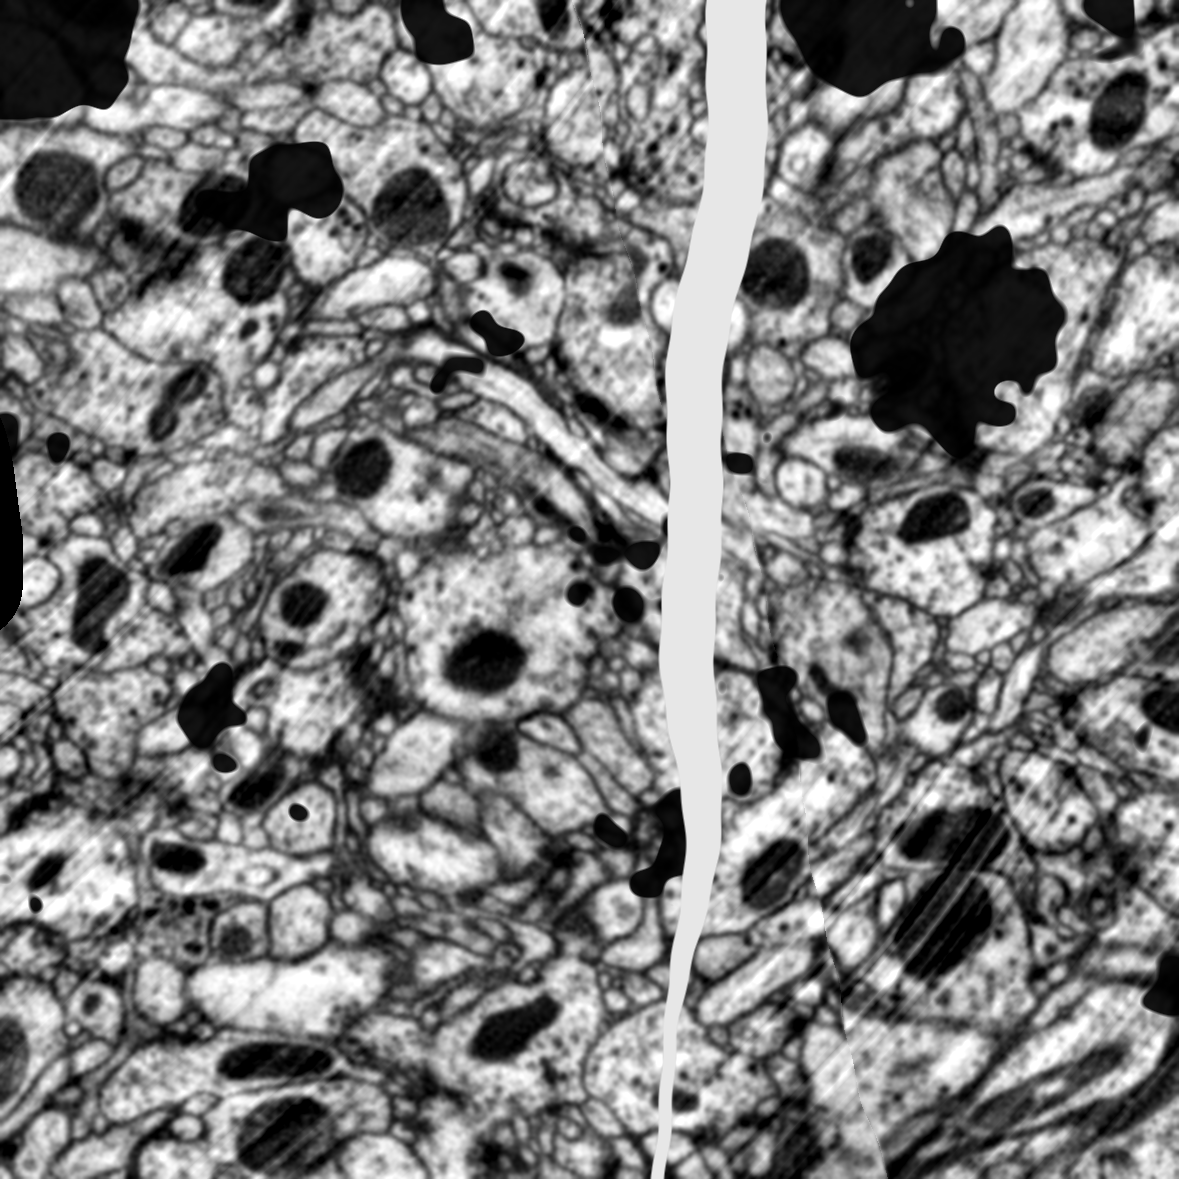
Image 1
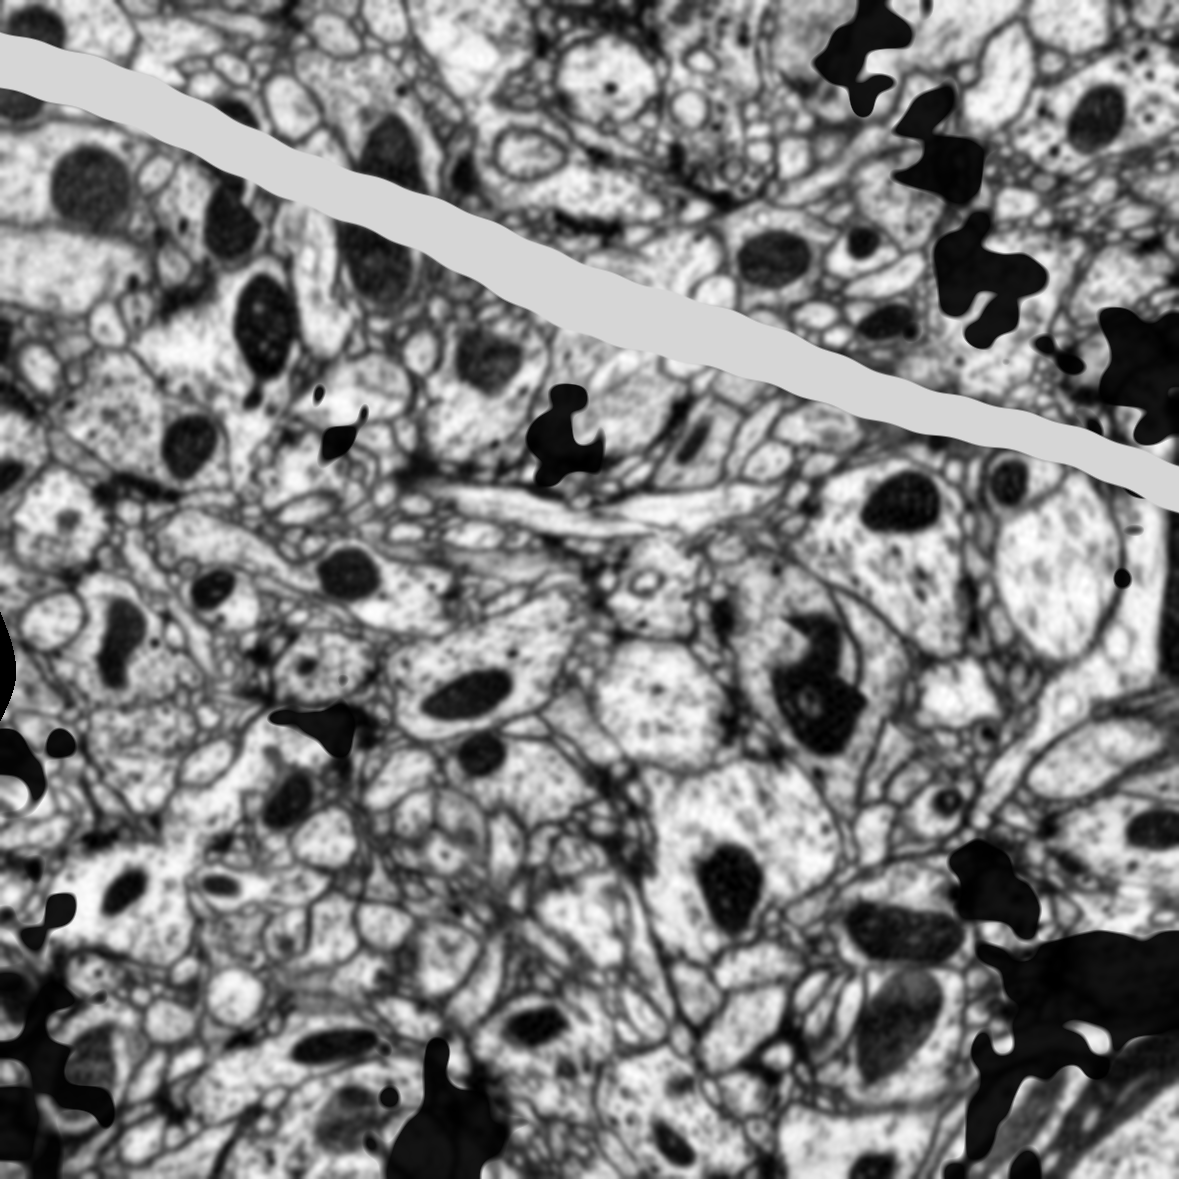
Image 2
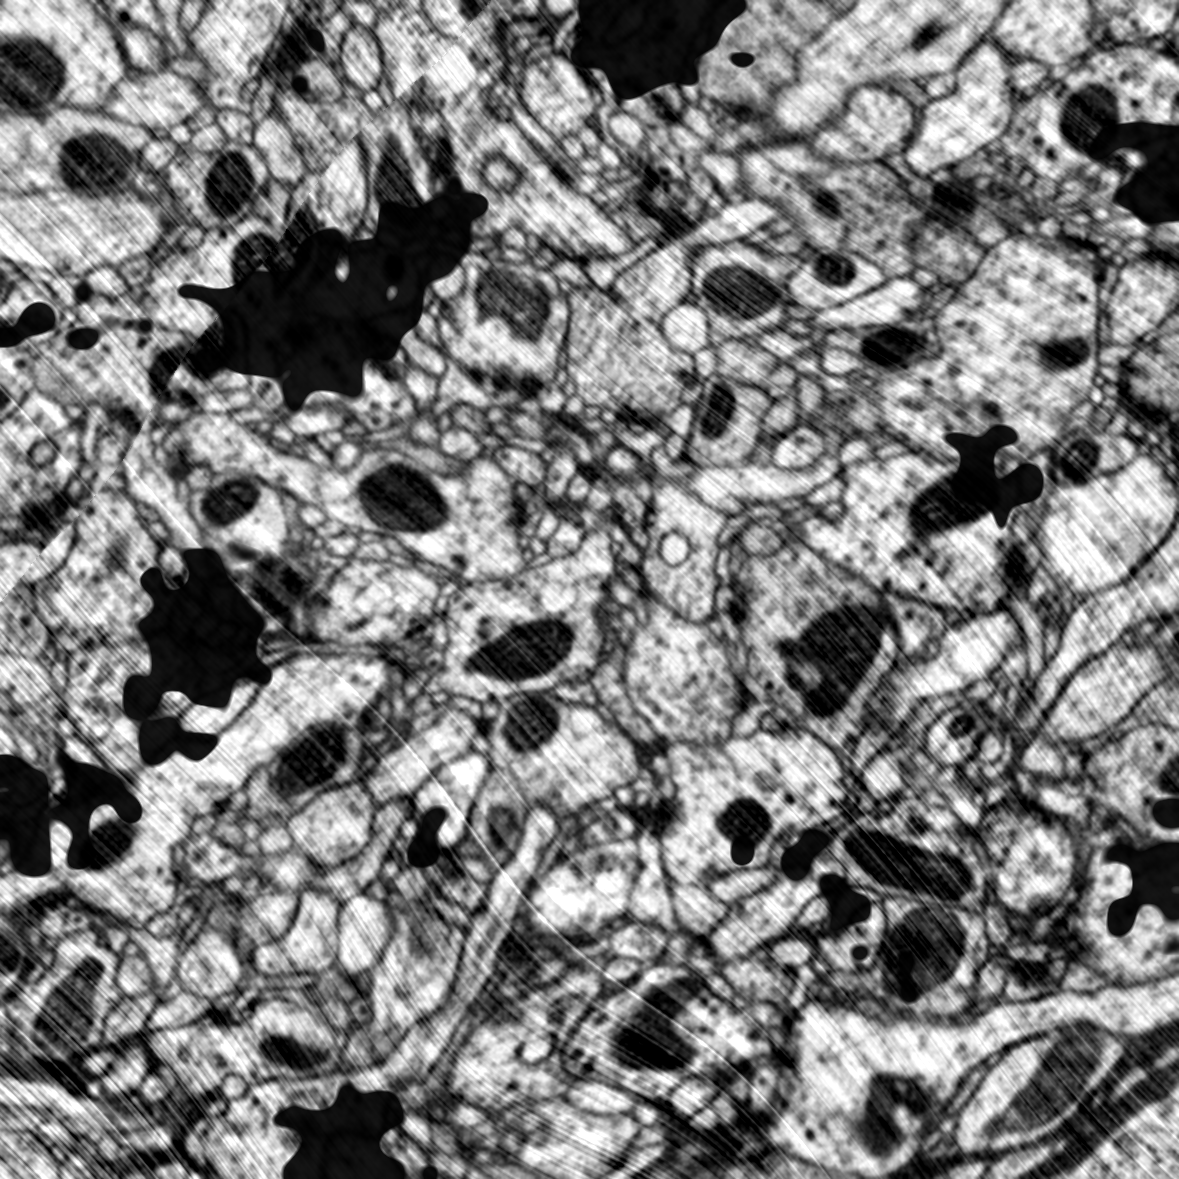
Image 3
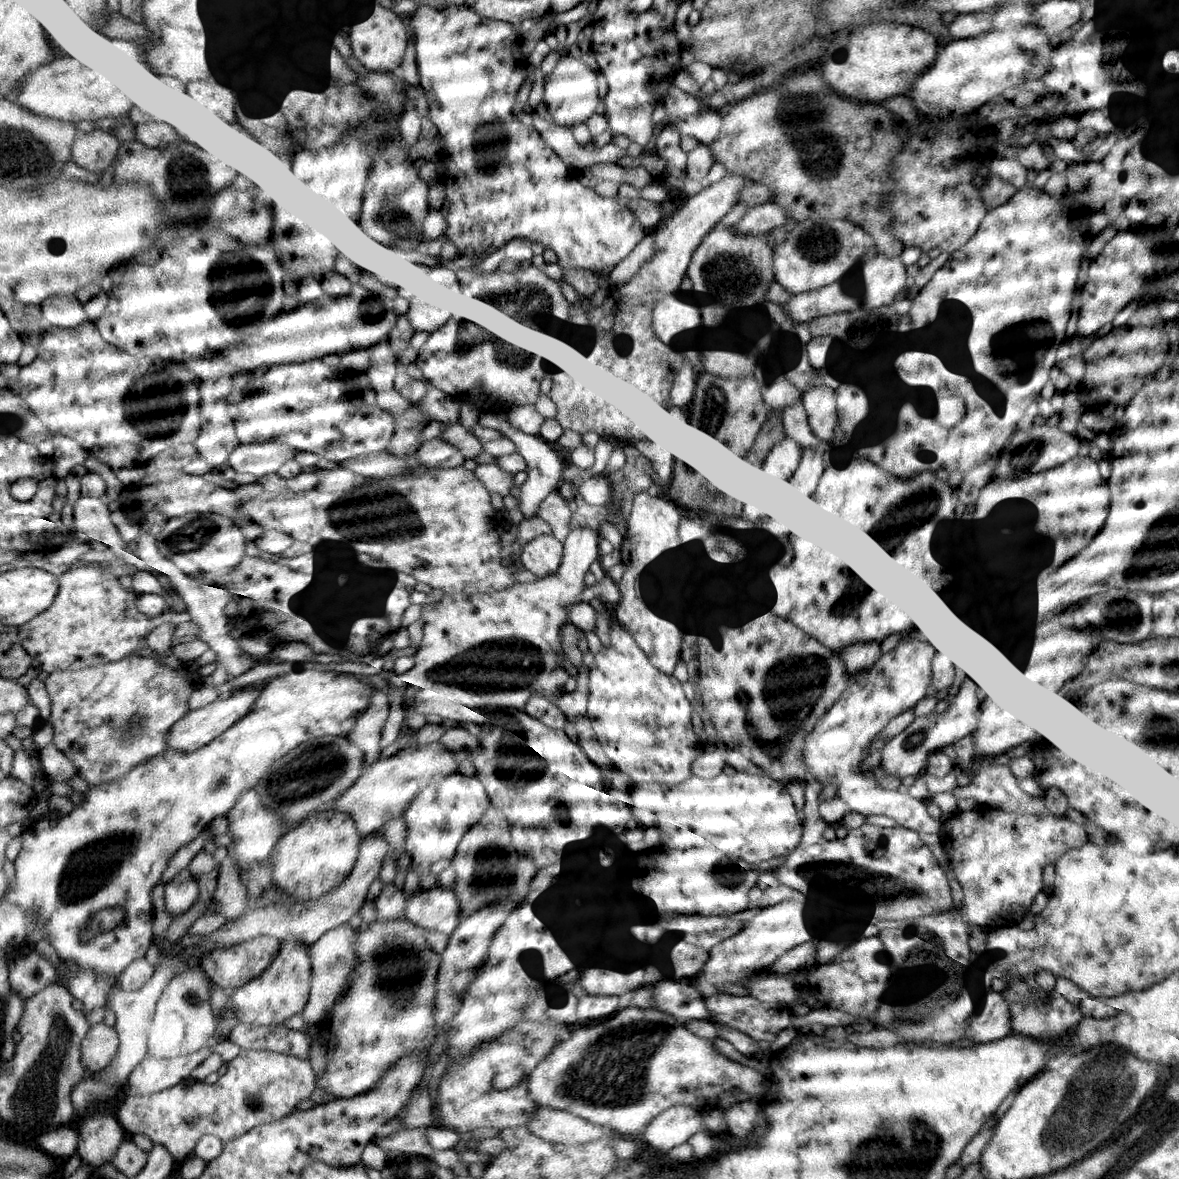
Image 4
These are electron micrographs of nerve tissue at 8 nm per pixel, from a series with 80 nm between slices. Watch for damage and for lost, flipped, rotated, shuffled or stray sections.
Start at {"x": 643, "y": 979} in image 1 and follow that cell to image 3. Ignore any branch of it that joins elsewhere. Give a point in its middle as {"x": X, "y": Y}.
{"x": 639, "y": 941}

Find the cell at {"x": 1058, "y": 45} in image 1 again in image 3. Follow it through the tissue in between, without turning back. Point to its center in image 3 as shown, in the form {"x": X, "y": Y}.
{"x": 957, "y": 124}

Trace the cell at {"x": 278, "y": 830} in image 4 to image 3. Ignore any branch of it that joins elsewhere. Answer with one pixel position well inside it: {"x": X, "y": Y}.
{"x": 259, "y": 786}

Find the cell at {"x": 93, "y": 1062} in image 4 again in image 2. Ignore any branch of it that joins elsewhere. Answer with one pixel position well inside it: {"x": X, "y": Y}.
{"x": 169, "y": 1022}

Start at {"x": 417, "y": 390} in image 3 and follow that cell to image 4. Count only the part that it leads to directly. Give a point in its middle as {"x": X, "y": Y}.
{"x": 385, "y": 366}

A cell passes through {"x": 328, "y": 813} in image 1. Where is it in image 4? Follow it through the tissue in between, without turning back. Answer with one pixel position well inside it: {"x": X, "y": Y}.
{"x": 317, "y": 853}

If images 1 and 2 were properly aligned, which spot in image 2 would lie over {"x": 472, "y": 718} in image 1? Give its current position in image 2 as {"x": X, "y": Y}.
{"x": 463, "y": 734}

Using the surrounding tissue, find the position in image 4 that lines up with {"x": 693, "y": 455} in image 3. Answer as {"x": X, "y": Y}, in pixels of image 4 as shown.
{"x": 671, "y": 497}

